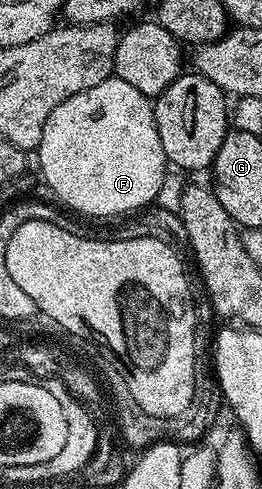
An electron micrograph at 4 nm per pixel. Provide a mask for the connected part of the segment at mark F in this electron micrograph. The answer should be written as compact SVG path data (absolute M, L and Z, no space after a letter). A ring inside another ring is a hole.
M115 77L102 81L102 85L94 85L94 89L74 93L74 97L62 101L62 105L58 105L58 109L46 117L39 155L40 171L49 189L65 203L64 207L69 212L80 217L124 217L127 211L146 206L164 183L166 160L156 128L153 100L138 93L134 85L126 85L126 81Z

